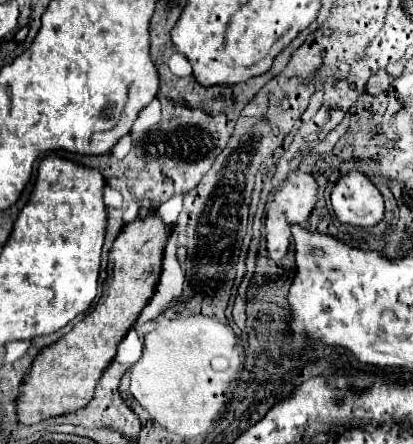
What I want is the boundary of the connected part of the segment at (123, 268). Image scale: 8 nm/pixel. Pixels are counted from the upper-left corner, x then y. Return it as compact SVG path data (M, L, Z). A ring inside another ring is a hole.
M155 208L141 212L133 222L123 226L113 242L109 254L109 276L93 312L87 314L81 324L75 324L73 330L61 340L43 348L33 360L31 374L25 378L17 400L21 424L37 424L53 416L75 412L89 404L101 374L117 354L119 342L125 338L155 292L169 232L171 226L155 214Z

